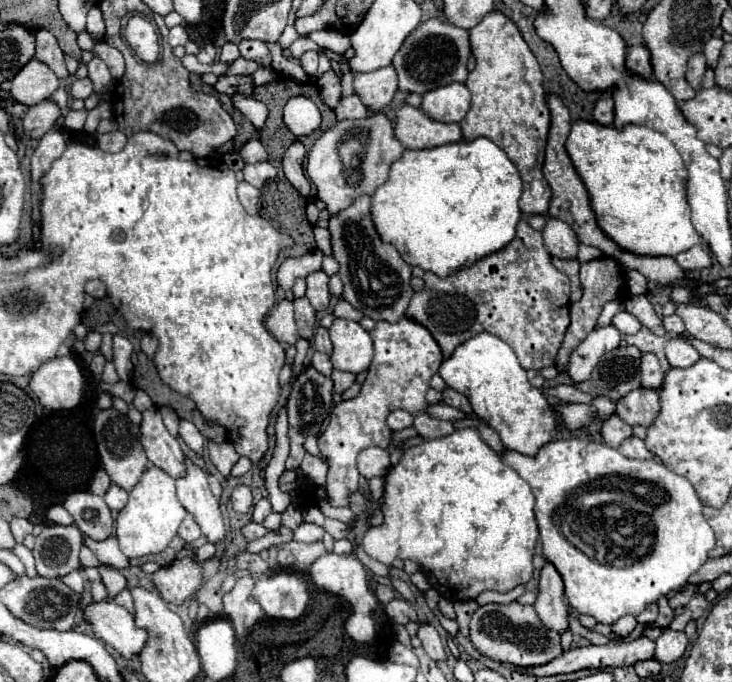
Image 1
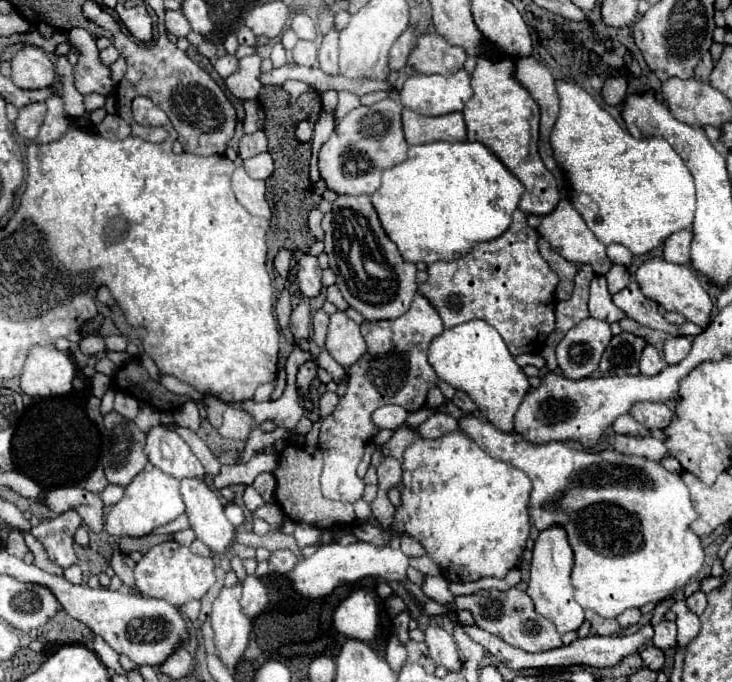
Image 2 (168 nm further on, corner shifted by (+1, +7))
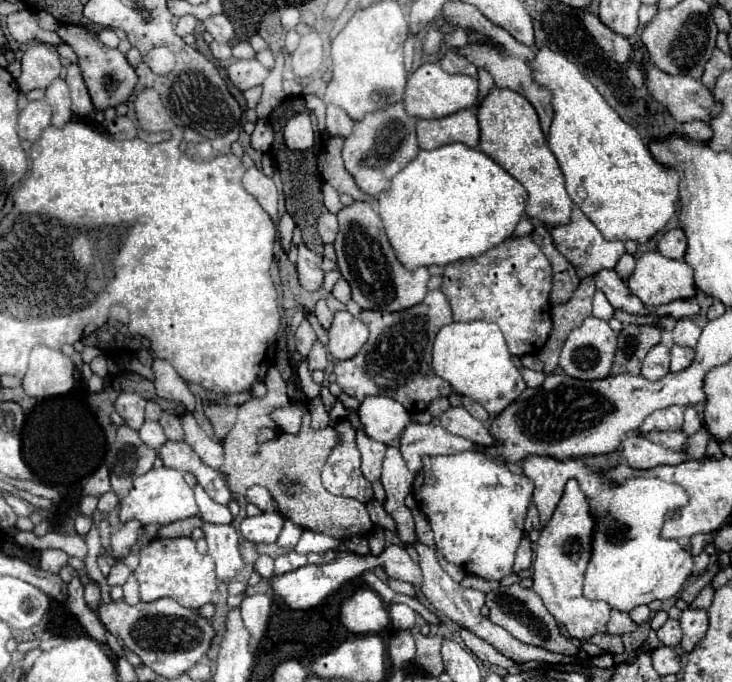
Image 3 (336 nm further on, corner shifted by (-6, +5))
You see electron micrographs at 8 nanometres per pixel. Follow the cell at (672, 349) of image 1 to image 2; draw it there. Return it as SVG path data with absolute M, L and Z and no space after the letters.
M671 336L669 340L665 340L665 348L663 348L663 358L667 364L677 364L681 362L691 350L691 340L685 336Z

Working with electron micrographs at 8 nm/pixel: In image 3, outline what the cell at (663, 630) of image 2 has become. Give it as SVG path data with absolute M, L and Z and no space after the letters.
M668 618L668 622L658 630L658 638L660 638L660 642L662 642L664 646L670 646L670 648L678 646L680 640L682 640L682 630L680 630L678 620Z

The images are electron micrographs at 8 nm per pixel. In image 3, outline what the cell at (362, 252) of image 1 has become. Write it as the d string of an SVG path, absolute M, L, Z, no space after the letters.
M354 202L344 206L338 214L338 236L334 242L338 256L338 272L352 288L352 300L362 306L362 310L386 310L400 312L420 304L428 292L426 282L430 278L426 268L406 270L396 258L380 214L370 202Z

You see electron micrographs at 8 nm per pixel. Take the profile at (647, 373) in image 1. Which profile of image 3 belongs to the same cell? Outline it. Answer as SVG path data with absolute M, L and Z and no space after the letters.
M656 344L642 362L642 376L648 380L660 380L670 372L670 350L664 344Z

